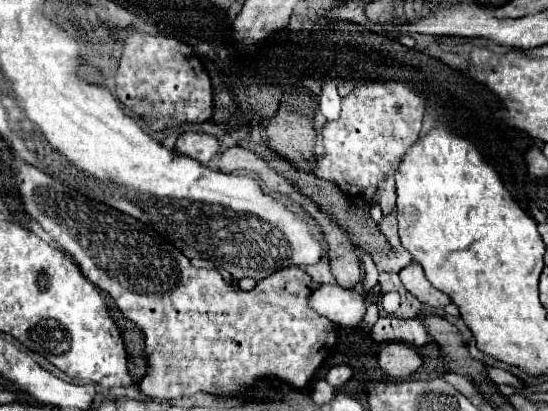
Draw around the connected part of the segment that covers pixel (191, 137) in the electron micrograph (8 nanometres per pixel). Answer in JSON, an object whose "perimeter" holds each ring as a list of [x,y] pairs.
{"perimeter":[[[184,132],[178,136],[174,152],[180,156],[188,156],[194,158],[200,164],[208,164],[212,160],[212,156],[220,150],[220,144],[214,136],[210,134],[202,134],[202,132]]]}

